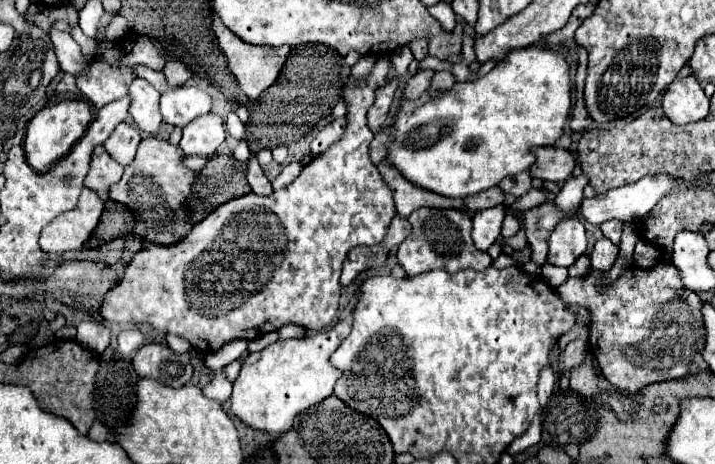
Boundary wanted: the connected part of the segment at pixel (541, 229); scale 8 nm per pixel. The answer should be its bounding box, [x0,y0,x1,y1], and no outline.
[513,203,561,267]

